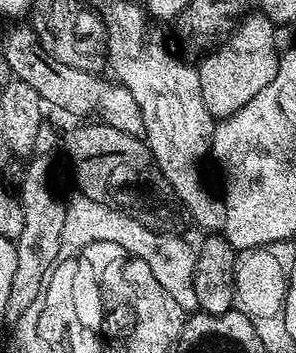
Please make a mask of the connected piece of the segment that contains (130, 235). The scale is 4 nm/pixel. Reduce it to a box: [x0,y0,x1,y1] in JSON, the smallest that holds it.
[60,194,186,257]

